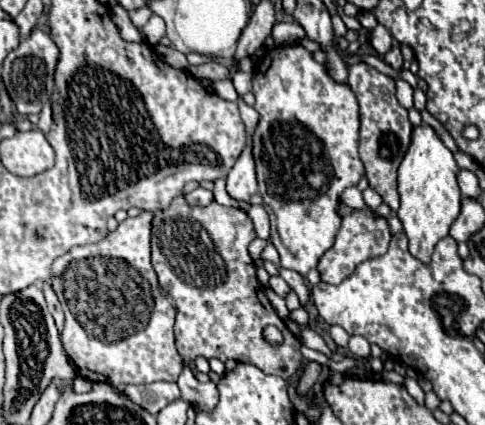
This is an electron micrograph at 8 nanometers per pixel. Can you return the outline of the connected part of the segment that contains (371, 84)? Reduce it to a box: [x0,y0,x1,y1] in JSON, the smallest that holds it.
[348,62,412,202]

